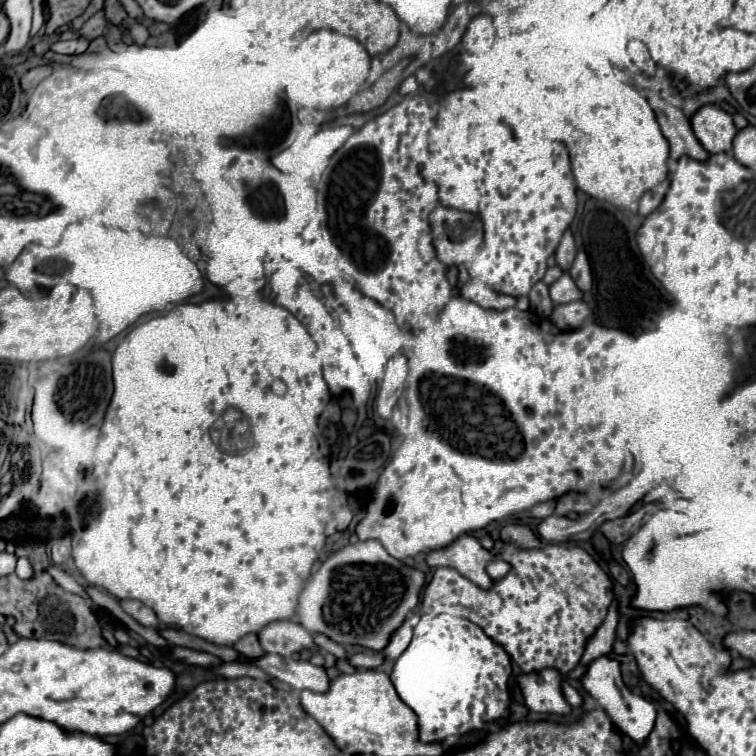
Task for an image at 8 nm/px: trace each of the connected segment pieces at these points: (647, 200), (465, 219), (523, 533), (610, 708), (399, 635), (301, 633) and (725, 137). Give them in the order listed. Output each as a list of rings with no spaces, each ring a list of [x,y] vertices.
[[[664,180],[640,198],[640,214],[642,216],[648,216],[652,210],[656,210],[656,206],[660,206],[660,202],[664,200],[664,196],[668,192],[668,186],[670,186],[670,180]]]
[[[438,206],[430,224],[438,258],[446,266],[470,262],[484,244],[484,224],[476,214]]]
[[[520,524],[504,526],[500,536],[502,536],[504,542],[512,542],[512,544],[516,544],[520,548],[536,548],[536,546],[540,546],[540,540],[534,536],[534,532],[530,528],[526,528],[526,526],[520,526]]]
[[[600,656],[596,660],[590,662],[588,670],[582,676],[582,686],[584,690],[600,704],[602,710],[608,712],[608,716],[612,718],[614,726],[630,736],[636,742],[644,742],[644,738],[648,738],[650,730],[652,730],[652,722],[656,718],[656,706],[652,702],[646,702],[646,698],[632,694],[624,682],[622,682],[622,674],[620,674],[620,662],[616,658],[606,658]]]
[[[412,614],[408,616],[408,622],[404,622],[404,626],[400,626],[400,630],[396,630],[396,634],[392,634],[392,642],[386,646],[386,656],[388,660],[396,660],[408,646],[412,640],[412,630],[418,624],[420,614]]]
[[[296,620],[272,622],[260,630],[260,644],[268,654],[292,656],[300,650],[318,650],[314,638]]]
[[[706,104],[698,108],[698,112],[690,118],[692,130],[706,152],[730,152],[732,150],[732,138],[736,134],[736,126],[724,110]]]

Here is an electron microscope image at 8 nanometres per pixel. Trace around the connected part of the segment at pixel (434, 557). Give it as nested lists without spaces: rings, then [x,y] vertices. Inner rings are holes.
[[[464,534],[446,548],[430,550],[426,554],[426,564],[428,566],[450,566],[458,570],[464,578],[478,584],[480,588],[488,588],[492,586],[492,580],[486,574],[486,564],[492,558],[494,556],[488,550],[484,550],[474,536]]]

